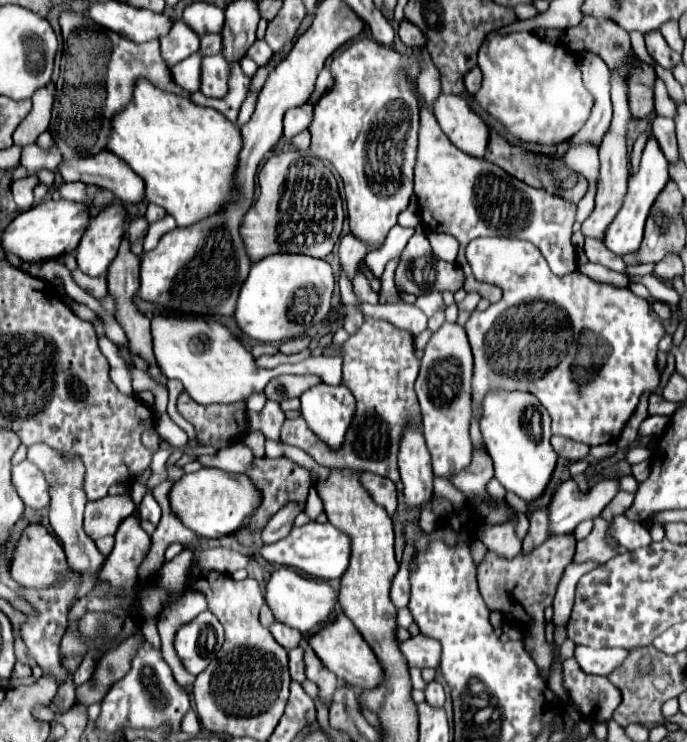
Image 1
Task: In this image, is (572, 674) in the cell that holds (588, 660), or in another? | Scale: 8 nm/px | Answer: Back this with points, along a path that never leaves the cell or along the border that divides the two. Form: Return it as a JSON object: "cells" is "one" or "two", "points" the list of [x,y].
{"cells":"two","points":[[574,657],[577,659],[579,666],[587,674],[608,677]]}

